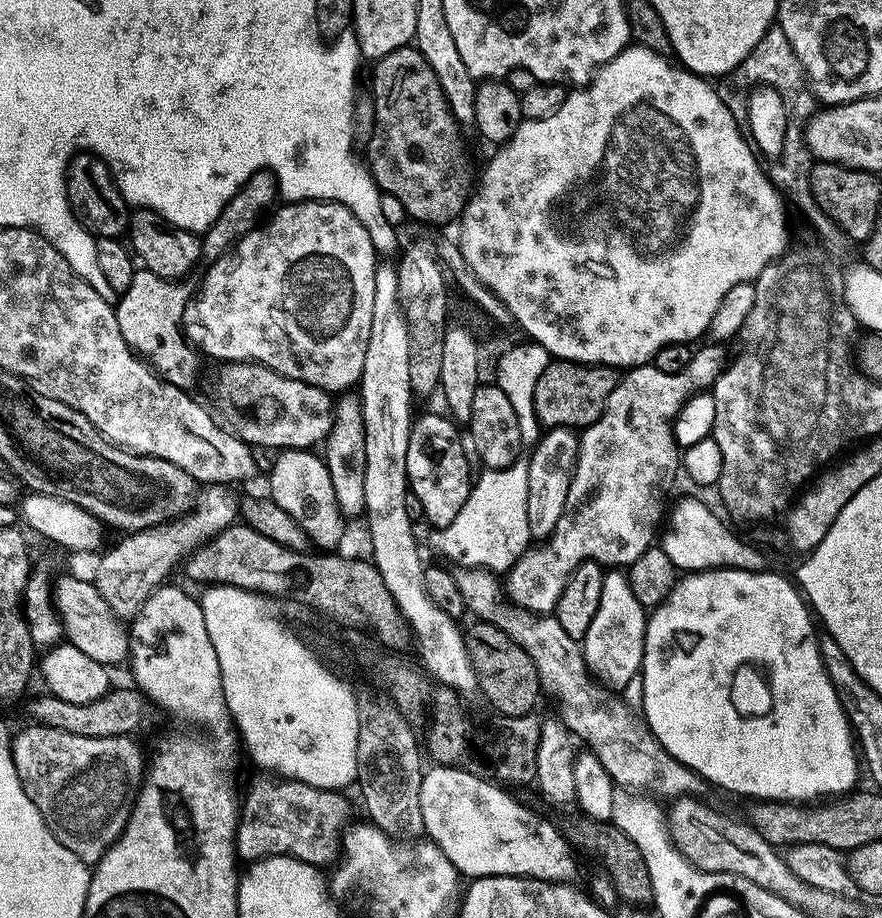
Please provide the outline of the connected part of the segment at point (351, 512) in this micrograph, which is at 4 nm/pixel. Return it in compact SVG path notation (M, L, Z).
M345 391L335 401L328 439L322 444L322 449L324 448L322 459L328 468L330 482L334 482L334 498L338 502L340 512L346 518L365 515L366 434L364 433L364 418L362 416L363 406L364 401L360 399L359 391Z

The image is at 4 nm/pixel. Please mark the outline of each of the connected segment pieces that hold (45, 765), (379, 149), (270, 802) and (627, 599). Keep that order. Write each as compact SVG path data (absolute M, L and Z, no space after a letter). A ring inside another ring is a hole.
M33 723L22 729L13 737L12 743L12 761L15 763L15 769L18 771L19 781L22 782L26 796L38 808L38 812L42 814L44 821L47 823L49 830L58 838L58 842L62 842L62 846L70 849L83 864L94 866L104 856L104 851L108 849L115 840L120 837L122 830L126 826L128 816L132 813L132 804L136 800L136 794L140 790L142 777L146 771L146 756L140 753L138 745L132 741L131 735L127 736L107 736L106 738L86 738L85 735L69 734L64 730L56 730L53 727L46 727L43 724Z
M414 46L395 48L390 54L375 61L372 74L373 125L368 142L368 160L366 164L375 178L381 192L390 193L402 200L409 214L415 221L424 224L448 224L459 221L464 214L464 207L474 191L474 176L468 165L468 152L464 149L464 136L460 133L461 121L448 105L448 98L440 80L430 62L426 62Z
M262 776L242 800L236 832L237 853L248 862L266 856L294 855L319 868L335 863L340 854L339 840L350 816L350 804L344 795L335 789L314 787L297 780Z
M620 570L605 571L602 602L582 641L584 661L593 680L609 690L627 689L630 678L641 675L644 662L644 631L648 625L646 609L634 598L627 575Z

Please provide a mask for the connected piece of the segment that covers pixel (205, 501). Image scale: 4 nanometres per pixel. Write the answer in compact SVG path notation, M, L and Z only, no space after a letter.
M210 484L203 489L204 497L187 514L165 523L158 528L141 527L139 530L133 530L120 540L100 561L96 564L96 576L94 583L96 589L106 598L110 610L121 621L128 622L135 617L145 602L150 598L150 594L165 583L164 580L172 571L183 565L188 557L196 551L197 548L203 547L209 540L215 539L220 532L237 523L238 520L238 500L232 497L233 489L222 484Z

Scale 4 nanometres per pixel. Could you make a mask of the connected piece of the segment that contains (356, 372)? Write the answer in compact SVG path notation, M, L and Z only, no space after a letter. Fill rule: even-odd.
M301 200L288 202L283 206L285 208L277 207L267 217L268 224L266 220L259 226L251 228L228 251L223 252L217 260L207 265L208 273L205 274L204 281L200 284L200 293L197 296L195 293L190 314L184 317L182 325L184 335L203 355L205 352L206 355L213 356L216 362L246 360L254 364L265 364L279 376L294 378L310 386L318 386L329 394L340 394L359 385L362 366L366 362L366 342L370 342L370 318L374 318L374 274L378 263L376 248L372 245L371 234L373 233L369 225L359 220L356 213L351 212L344 204L333 204L326 200Z

